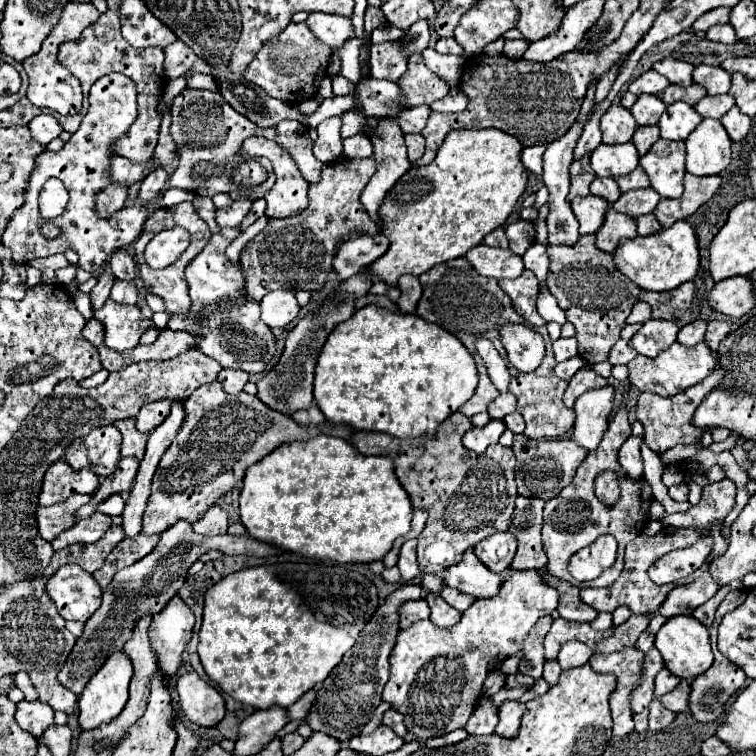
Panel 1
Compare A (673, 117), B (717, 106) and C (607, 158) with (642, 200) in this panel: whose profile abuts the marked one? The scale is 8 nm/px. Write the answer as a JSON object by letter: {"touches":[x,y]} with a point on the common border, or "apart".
{"A":"apart","B":"apart","C":"apart"}

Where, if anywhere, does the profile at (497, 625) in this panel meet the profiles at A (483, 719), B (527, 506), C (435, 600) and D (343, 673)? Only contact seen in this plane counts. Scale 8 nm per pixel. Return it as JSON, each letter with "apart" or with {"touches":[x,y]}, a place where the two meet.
{"A":{"touches":[472,712]},"B":{"touches":[529,568]},"C":{"touches":[455,623]},"D":{"touches":[388,664]}}

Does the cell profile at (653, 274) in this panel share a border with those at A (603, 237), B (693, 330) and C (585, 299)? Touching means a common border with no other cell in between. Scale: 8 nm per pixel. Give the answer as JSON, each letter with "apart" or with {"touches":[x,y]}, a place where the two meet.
{"A":{"touches":[622,238]},"B":"apart","C":{"touches":[624,274]}}

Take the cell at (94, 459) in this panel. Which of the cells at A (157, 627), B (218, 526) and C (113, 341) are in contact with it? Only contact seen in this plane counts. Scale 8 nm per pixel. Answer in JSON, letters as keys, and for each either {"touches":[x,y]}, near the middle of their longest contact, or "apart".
{"A":"apart","B":"apart","C":"apart"}

